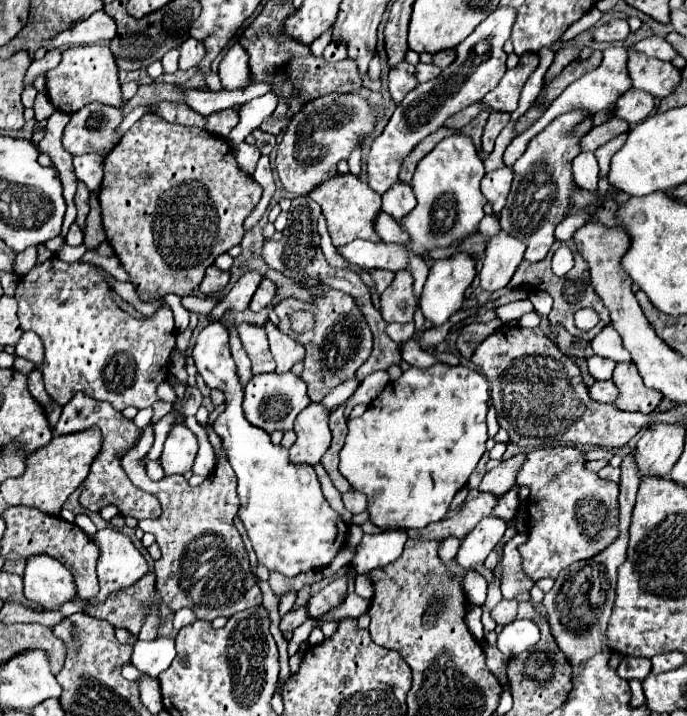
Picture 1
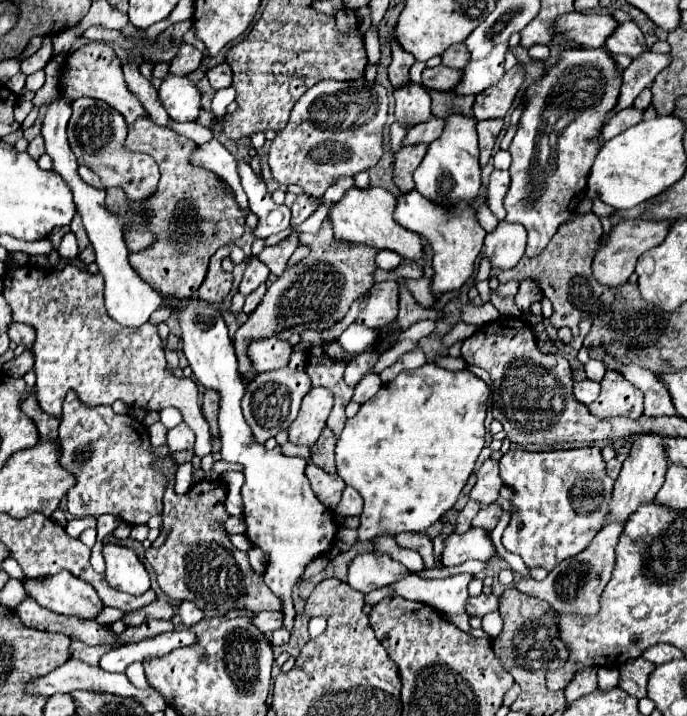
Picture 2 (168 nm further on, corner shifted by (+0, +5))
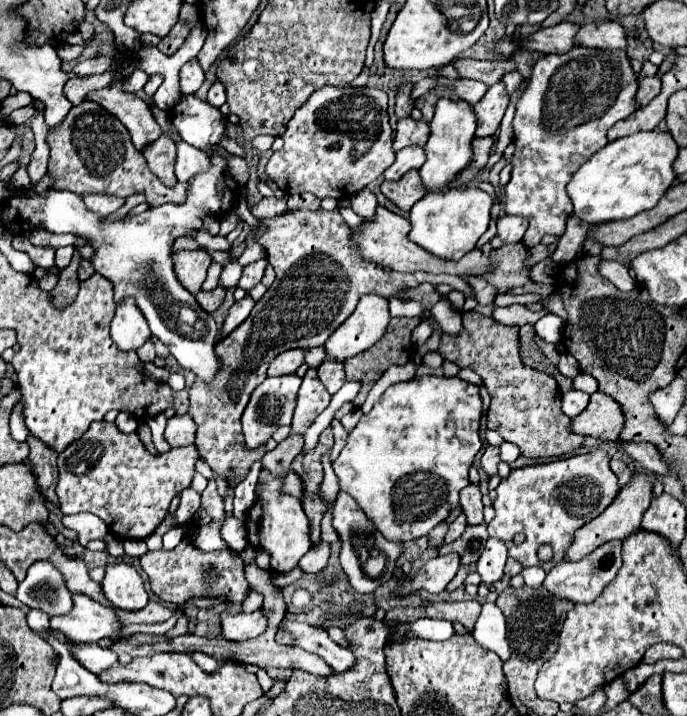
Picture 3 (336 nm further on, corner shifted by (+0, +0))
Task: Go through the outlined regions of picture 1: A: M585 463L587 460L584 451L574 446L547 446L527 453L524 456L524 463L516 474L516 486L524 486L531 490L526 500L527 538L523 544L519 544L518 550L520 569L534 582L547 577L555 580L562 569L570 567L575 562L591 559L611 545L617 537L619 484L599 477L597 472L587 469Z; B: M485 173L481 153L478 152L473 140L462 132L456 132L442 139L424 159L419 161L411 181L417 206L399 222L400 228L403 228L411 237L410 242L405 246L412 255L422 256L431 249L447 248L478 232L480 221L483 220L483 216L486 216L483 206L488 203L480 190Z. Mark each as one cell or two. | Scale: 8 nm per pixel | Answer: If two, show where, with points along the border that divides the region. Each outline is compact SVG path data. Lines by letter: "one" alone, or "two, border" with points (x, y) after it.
A: one
B: one

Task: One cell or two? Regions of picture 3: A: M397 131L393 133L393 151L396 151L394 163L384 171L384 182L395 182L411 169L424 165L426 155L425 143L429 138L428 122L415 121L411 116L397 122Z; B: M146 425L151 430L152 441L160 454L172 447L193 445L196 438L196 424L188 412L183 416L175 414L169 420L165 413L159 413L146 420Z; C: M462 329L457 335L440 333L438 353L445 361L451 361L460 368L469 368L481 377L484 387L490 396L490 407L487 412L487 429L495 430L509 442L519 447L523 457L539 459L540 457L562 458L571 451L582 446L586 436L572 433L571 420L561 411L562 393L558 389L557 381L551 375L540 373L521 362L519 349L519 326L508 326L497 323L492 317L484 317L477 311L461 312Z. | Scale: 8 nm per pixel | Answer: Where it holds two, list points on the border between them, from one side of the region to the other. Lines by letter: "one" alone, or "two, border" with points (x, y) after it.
A: two, border (423, 147), (417, 144), (409, 145), (405, 148), (400, 148), (396, 152)
B: two, border (168, 420), (164, 427), (163, 437), (171, 447)
C: one

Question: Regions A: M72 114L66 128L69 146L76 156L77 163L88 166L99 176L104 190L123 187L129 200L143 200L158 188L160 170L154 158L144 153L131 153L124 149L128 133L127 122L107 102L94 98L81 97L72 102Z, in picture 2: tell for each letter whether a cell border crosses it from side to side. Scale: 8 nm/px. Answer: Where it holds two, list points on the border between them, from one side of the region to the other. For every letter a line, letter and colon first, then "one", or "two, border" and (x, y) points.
A: one

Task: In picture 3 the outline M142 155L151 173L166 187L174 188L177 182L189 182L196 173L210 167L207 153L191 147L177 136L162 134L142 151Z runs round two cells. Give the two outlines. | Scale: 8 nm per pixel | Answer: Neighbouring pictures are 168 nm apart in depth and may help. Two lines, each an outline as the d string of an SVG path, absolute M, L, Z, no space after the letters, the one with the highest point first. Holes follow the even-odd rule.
M162 134L157 141L142 151L142 155L147 161L149 170L156 175L163 185L172 187L176 185L174 167L176 165L177 149L171 136Z
M173 136L172 140L177 149L174 173L179 183L189 182L189 179L195 176L196 173L207 170L210 167L207 153L191 147L191 145L177 136Z

